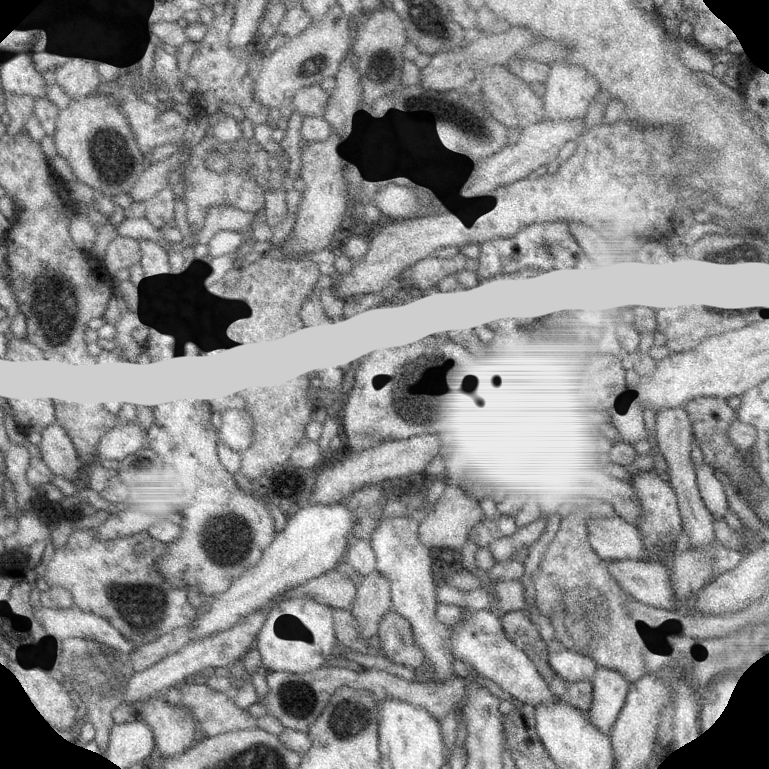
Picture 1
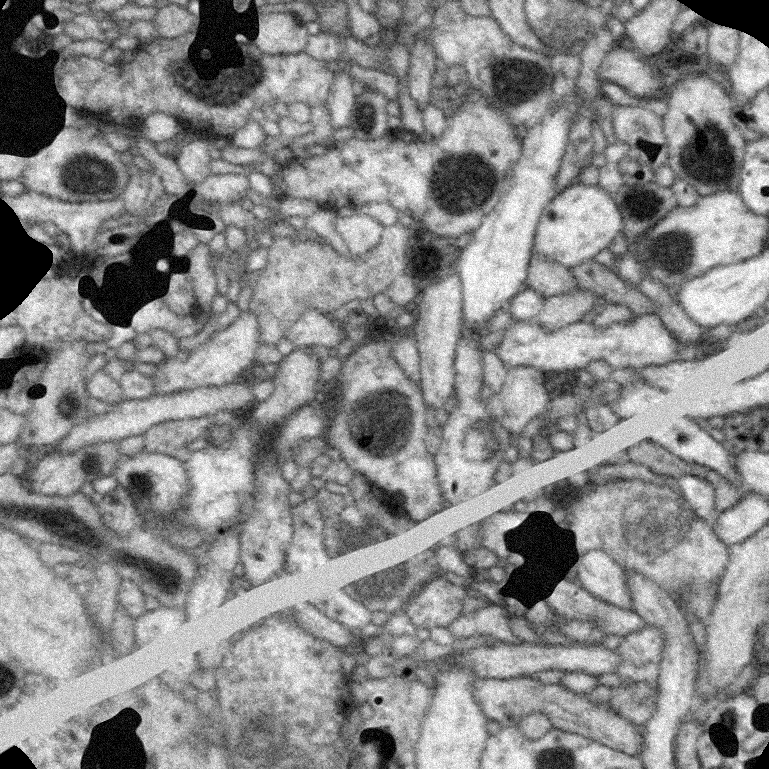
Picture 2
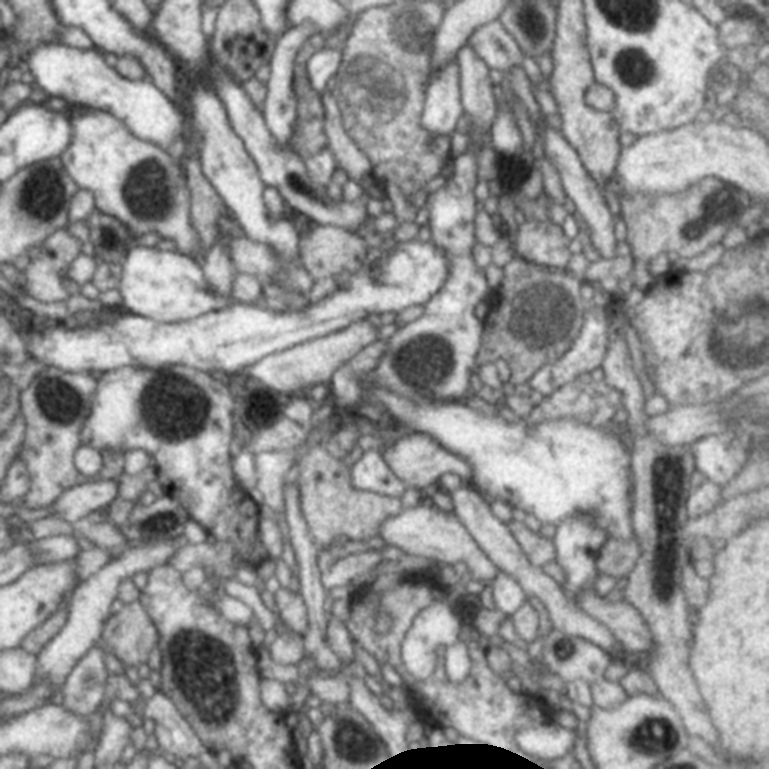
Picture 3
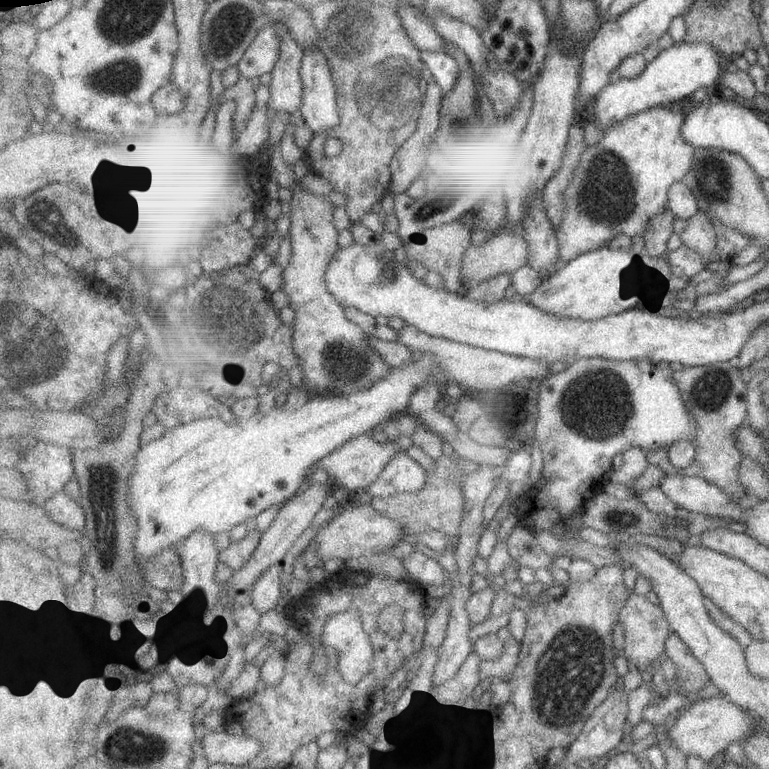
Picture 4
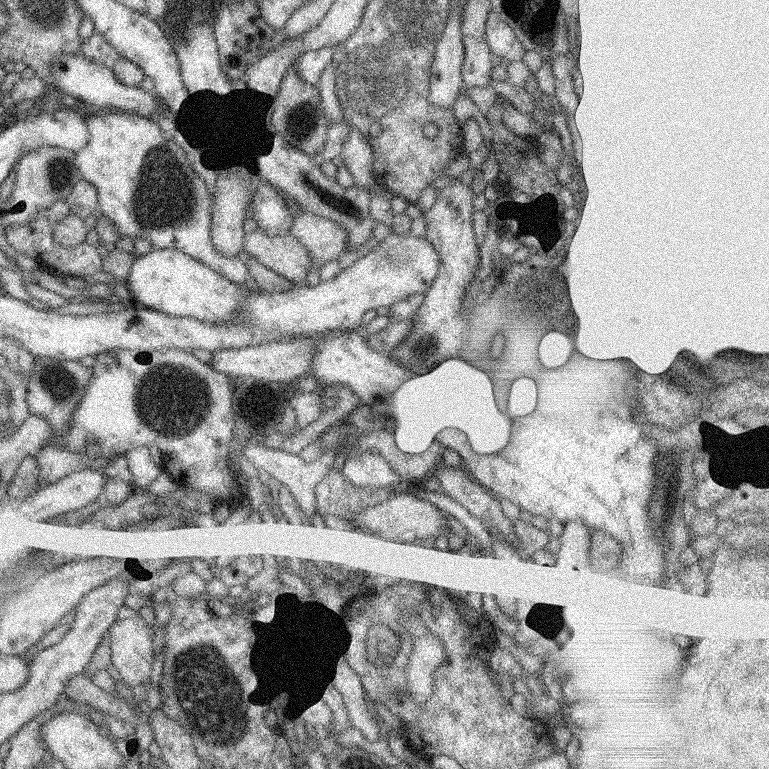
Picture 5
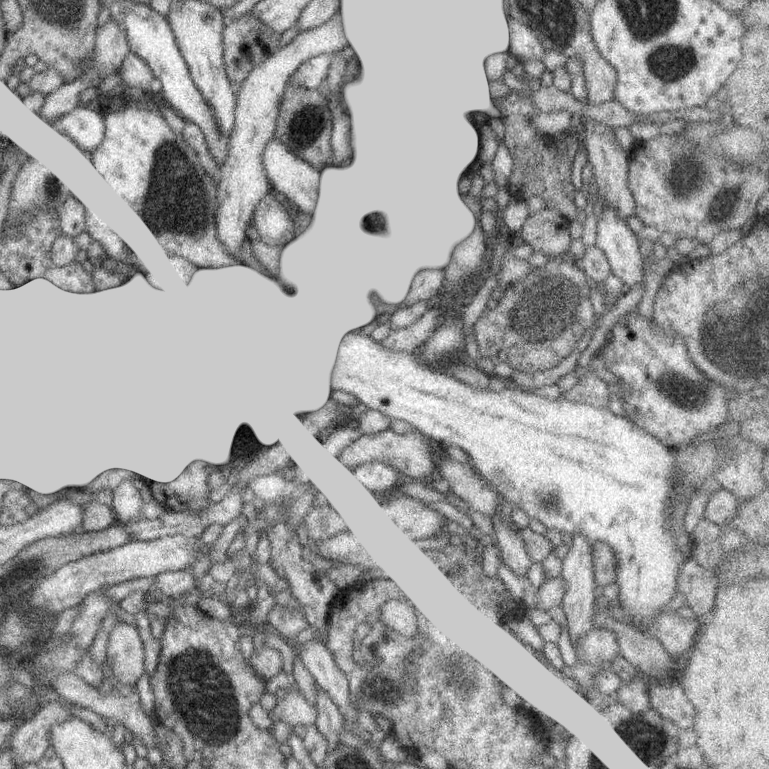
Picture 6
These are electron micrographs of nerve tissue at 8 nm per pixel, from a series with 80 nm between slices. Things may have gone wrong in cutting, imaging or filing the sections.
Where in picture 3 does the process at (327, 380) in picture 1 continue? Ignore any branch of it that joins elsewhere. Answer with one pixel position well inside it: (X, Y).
(370, 473)

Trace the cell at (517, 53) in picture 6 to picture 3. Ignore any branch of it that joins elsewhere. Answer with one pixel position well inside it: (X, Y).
(493, 44)

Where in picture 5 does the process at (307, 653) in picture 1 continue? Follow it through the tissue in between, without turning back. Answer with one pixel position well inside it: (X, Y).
(166, 280)

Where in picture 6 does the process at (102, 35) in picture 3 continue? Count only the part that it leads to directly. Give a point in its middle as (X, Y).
(147, 35)

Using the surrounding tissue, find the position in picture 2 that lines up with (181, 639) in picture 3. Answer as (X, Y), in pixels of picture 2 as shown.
(252, 72)

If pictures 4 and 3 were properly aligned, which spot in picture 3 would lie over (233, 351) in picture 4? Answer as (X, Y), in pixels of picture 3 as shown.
(534, 347)

